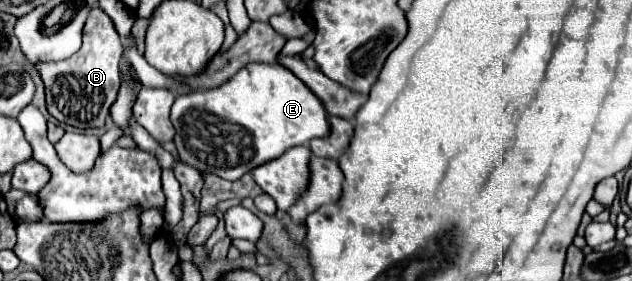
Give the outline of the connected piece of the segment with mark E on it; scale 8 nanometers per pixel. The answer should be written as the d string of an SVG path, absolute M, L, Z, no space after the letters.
M251 63L243 67L221 87L179 95L173 103L173 125L177 127L173 143L177 145L179 159L199 171L213 173L229 181L241 179L261 163L281 157L291 147L309 145L311 139L331 135L325 103L313 91L309 91L309 87L301 83L301 79L297 79L287 67L267 63Z

